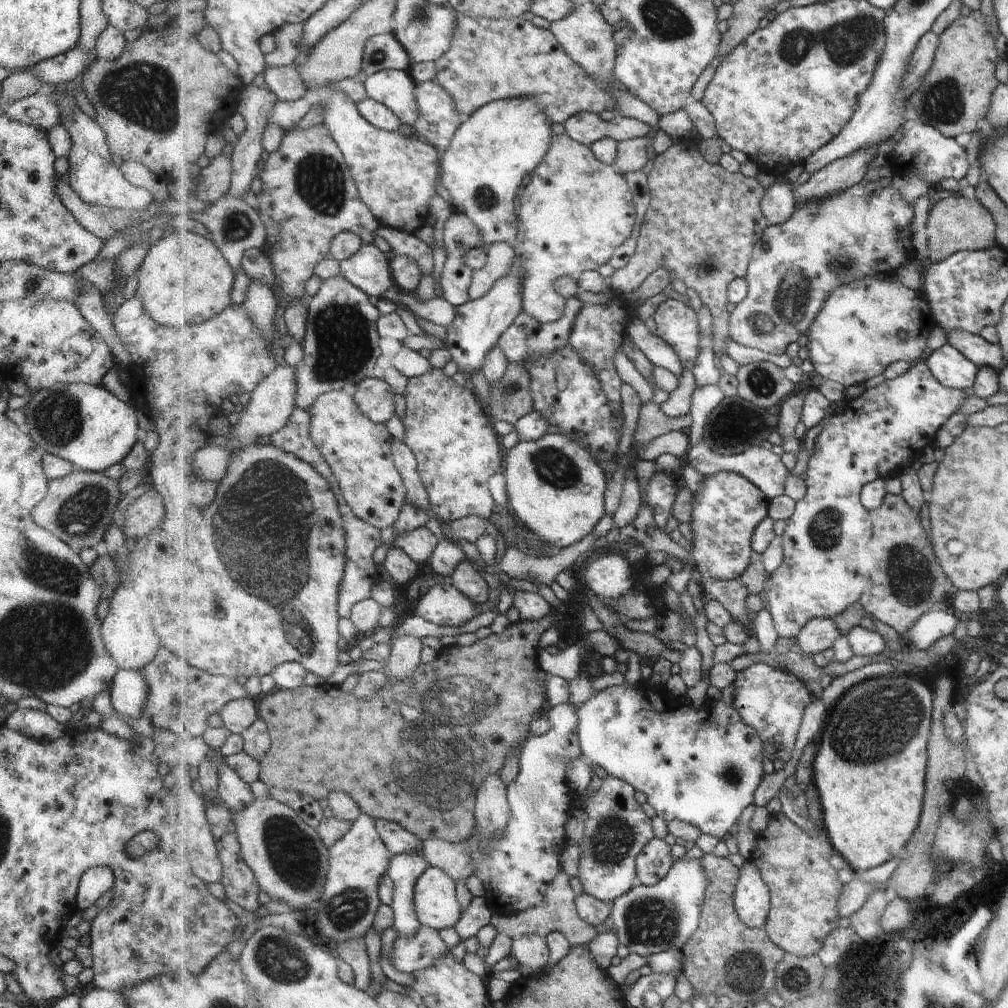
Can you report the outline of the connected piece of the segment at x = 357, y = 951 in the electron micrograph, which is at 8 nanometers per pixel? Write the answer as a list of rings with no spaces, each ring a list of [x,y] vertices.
[[[351,938],[347,942],[341,942],[338,950],[339,958],[353,968],[356,976],[354,986],[367,993],[371,986],[371,960],[367,954],[365,938]]]

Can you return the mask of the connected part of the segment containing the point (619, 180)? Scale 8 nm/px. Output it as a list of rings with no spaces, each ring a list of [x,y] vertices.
[[[566,133],[553,136],[552,146],[549,148],[549,153],[545,156],[544,162],[530,175],[531,180],[520,197],[521,207],[519,208],[519,224],[517,224],[517,241],[513,242],[513,249],[516,257],[521,261],[523,266],[523,278],[521,278],[521,298],[523,309],[529,312],[537,322],[555,322],[557,318],[561,318],[565,311],[566,298],[557,291],[556,284],[563,277],[575,277],[587,271],[596,271],[599,266],[610,264],[615,258],[615,253],[623,246],[629,238],[632,237],[633,228],[637,223],[636,220],[636,202],[633,199],[632,188],[629,187],[628,179],[625,178],[625,173],[622,173],[615,166],[604,164],[593,153],[590,146],[580,144],[575,139],[570,138]]]

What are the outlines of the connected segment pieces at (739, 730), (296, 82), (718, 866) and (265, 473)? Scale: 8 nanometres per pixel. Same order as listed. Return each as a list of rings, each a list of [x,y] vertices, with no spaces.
[[[644,682],[639,686],[629,686],[625,683],[621,686],[611,686],[592,696],[578,710],[578,714],[580,715],[580,746],[582,753],[599,772],[627,780],[636,790],[645,794],[646,802],[655,809],[656,815],[665,822],[675,819],[689,822],[689,824],[697,826],[703,834],[711,835],[723,841],[727,836],[733,834],[742,813],[749,806],[755,805],[755,792],[766,776],[765,770],[763,770],[763,762],[765,762],[763,740],[757,733],[757,730],[749,726],[741,717],[740,712],[736,710],[733,704],[730,704],[732,706],[727,706],[723,701],[719,701],[715,705],[708,703],[703,708],[696,708],[683,699],[677,701],[674,706],[671,706],[661,696],[661,693],[661,689],[653,688],[649,682]]]
[[[295,64],[281,68],[267,66],[265,71],[266,84],[279,98],[278,102],[297,102],[301,98],[310,97],[310,91],[301,80]]]
[[[704,854],[701,858],[701,868],[705,868],[707,874],[706,898],[703,902],[699,928],[695,934],[687,940],[687,944],[681,948],[685,955],[684,975],[695,987],[697,993],[709,995],[711,998],[725,995],[729,997],[735,1006],[752,1006],[763,1000],[767,992],[775,992],[777,965],[784,960],[783,948],[773,943],[769,934],[762,929],[752,929],[737,915],[736,892],[737,882],[741,878],[741,870],[727,857],[719,857],[714,854]]]
[[[267,440],[264,443],[253,444],[249,448],[237,450],[229,464],[227,476],[219,484],[217,497],[209,506],[195,506],[187,500],[187,496],[180,496],[167,505],[163,520],[143,539],[136,540],[135,549],[130,552],[129,578],[127,578],[129,582],[120,584],[120,586],[135,592],[137,600],[149,614],[151,622],[155,616],[157,622],[165,626],[161,628],[161,632],[167,632],[167,626],[175,630],[173,634],[169,634],[169,638],[163,638],[167,634],[159,634],[161,636],[160,647],[173,652],[175,658],[181,658],[181,662],[191,661],[200,670],[208,671],[209,674],[217,674],[217,676],[223,674],[223,676],[237,679],[247,677],[248,679],[251,676],[271,675],[277,666],[297,661],[305,666],[307,672],[324,678],[326,681],[335,672],[335,668],[341,665],[337,660],[339,651],[342,651],[337,646],[342,638],[338,626],[341,618],[338,614],[338,601],[341,582],[344,582],[345,566],[348,566],[348,542],[344,530],[344,519],[341,518],[340,504],[337,503],[332,488],[313,466],[309,466],[296,455],[279,450]]]

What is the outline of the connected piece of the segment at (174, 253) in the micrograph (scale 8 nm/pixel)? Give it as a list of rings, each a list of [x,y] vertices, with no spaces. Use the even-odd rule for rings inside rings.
[[[190,231],[157,232],[136,271],[135,296],[155,324],[167,328],[195,326],[231,307],[236,274],[209,237]]]

